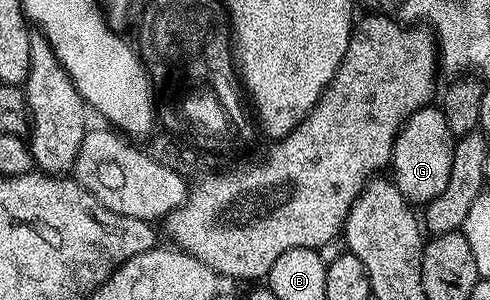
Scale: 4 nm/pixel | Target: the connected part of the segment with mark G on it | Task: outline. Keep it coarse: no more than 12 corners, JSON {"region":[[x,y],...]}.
{"region":[[442,108],[415,112],[390,168],[415,207],[449,183],[455,141]]}

